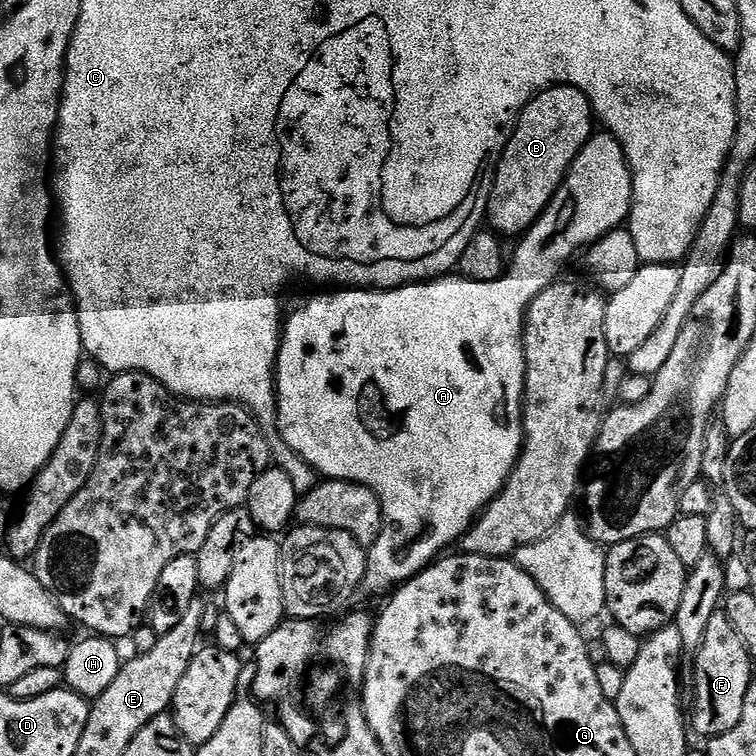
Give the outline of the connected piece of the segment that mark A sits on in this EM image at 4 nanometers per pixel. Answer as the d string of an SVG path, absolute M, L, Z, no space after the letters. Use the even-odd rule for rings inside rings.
M594 134L586 142L586 146L578 154L578 158L573 162L571 171L568 172L568 177L565 180L563 187L556 192L555 199L552 200L547 211L543 213L532 224L527 232L519 237L518 243L520 245L516 248L516 257L511 257L510 263L507 265L506 274L498 277L494 282L478 282L477 280L465 280L459 274L449 274L443 278L437 278L427 282L418 284L404 284L401 288L390 288L387 290L369 290L366 288L354 288L351 290L332 290L329 296L312 296L305 302L301 308L296 308L292 313L287 313L286 319L282 324L282 335L280 338L280 352L276 356L276 432L284 439L284 444L290 450L294 450L298 455L305 460L306 463L314 469L321 477L330 480L349 480L355 484L361 484L369 488L372 493L380 499L382 506L382 514L384 515L384 525L378 534L378 538L374 542L372 548L367 549L366 555L368 561L366 562L366 570L364 571L365 589L369 588L372 592L384 592L388 594L393 591L397 586L404 583L406 580L411 580L419 572L424 571L429 564L433 563L445 550L457 543L460 537L476 523L477 516L487 508L489 502L500 493L504 488L504 483L510 478L510 474L514 470L516 461L520 459L520 450L524 446L524 313L528 311L531 306L532 300L538 298L538 294L542 294L542 290L546 290L551 284L557 283L561 279L560 271L575 258L576 255L583 253L592 245L599 242L608 232L619 229L621 225L627 221L628 217L632 215L632 169L628 166L628 159L624 153L624 147L616 140L616 137L611 134Z

